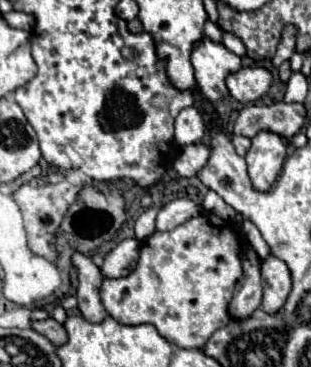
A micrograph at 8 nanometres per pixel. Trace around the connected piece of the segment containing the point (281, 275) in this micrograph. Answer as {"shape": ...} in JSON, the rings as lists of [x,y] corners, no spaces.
{"shape":[[[270,256],[268,260],[262,262],[262,282],[264,282],[264,300],[262,300],[264,312],[278,312],[288,300],[288,292],[292,288],[288,266],[282,260]]]}

